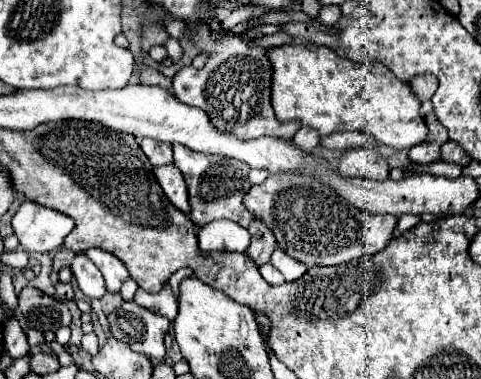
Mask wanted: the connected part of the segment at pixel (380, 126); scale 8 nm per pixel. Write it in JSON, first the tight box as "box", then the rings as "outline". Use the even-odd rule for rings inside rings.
{"box":[269,44,429,150],"outline":[[[287,44],[269,48],[269,60],[273,64],[273,88],[271,88],[271,104],[275,116],[285,120],[299,120],[303,126],[315,128],[321,136],[341,130],[361,130],[369,132],[379,144],[391,146],[395,150],[411,150],[421,144],[429,130],[419,112],[421,100],[413,94],[407,82],[401,82],[387,66],[381,62],[353,62],[343,56],[337,56],[327,46],[315,44]]]}

